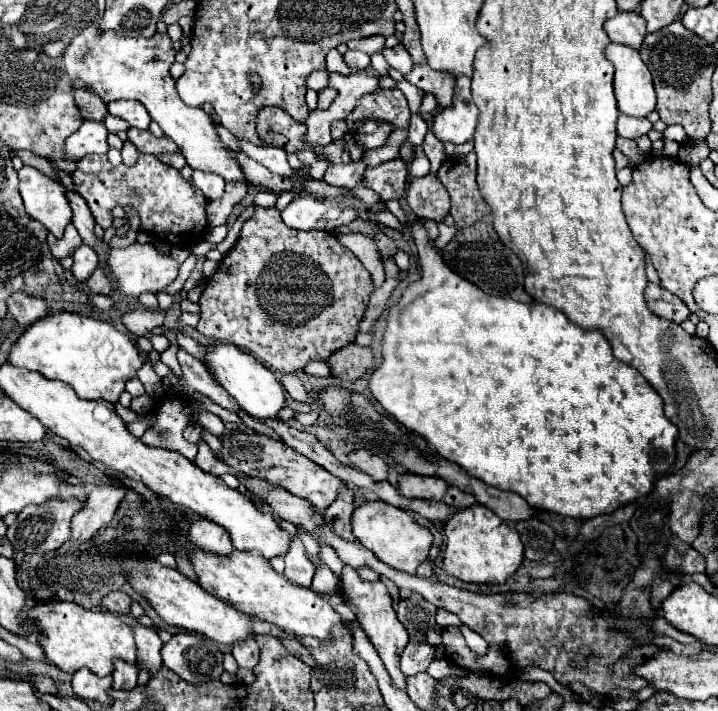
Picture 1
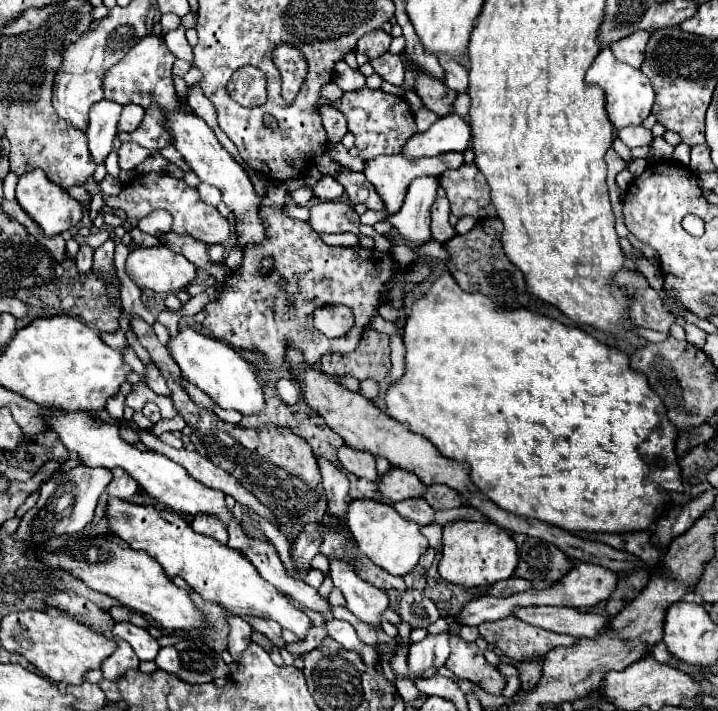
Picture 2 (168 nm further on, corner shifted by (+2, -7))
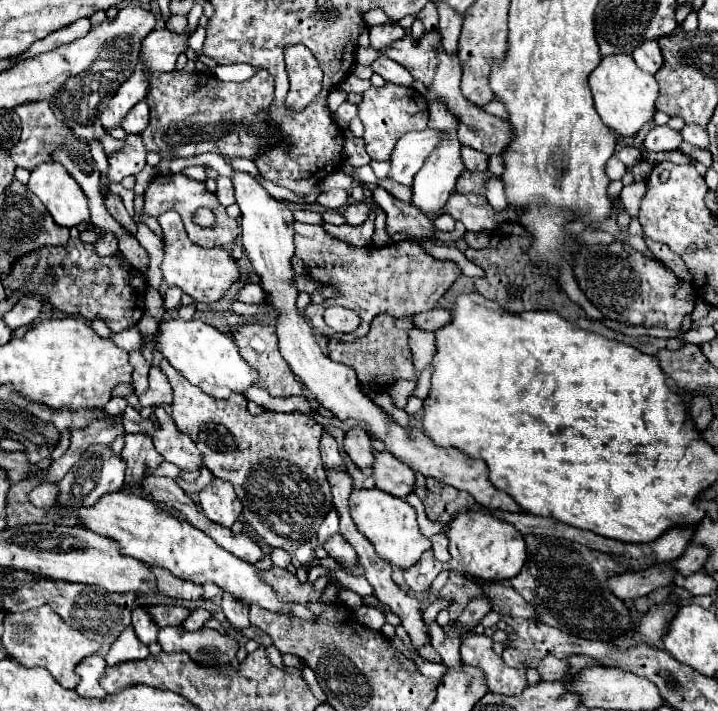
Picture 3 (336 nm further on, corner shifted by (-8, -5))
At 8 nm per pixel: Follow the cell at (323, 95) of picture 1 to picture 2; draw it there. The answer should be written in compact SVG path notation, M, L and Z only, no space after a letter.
M361 88L345 92L337 102L337 108L345 112L349 122L349 132L355 134L355 146L363 160L371 160L379 154L399 154L401 146L417 132L413 112L403 96L385 94L383 90Z

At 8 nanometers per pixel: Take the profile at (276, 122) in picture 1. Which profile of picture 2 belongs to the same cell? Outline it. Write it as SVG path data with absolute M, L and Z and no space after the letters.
M343 168L335 178L345 188L347 198L351 200L351 204L359 204L361 202L369 210L383 210L385 208L381 198L377 198L377 192L373 190L371 182L367 182L363 172L353 172L349 168Z

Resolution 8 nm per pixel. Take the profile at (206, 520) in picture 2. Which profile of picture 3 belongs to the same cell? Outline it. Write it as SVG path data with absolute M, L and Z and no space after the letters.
M219 478L209 488L205 488L199 496L201 496L203 514L211 522L217 522L225 528L231 528L243 512L243 504L235 496L235 490L231 488L231 484Z

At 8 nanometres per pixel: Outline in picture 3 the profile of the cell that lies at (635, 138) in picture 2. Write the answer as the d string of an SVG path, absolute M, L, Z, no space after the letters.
M655 126L655 128L647 134L643 146L645 146L647 150L653 150L653 152L675 150L681 140L683 140L681 134L675 132L675 130L671 130L669 126Z

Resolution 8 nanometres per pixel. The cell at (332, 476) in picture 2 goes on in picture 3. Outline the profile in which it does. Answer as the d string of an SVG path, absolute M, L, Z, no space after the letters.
M323 434L321 438L321 458L323 458L323 464L327 470L339 470L339 472L345 472L345 464L343 464L343 458L339 454L339 448L337 448L337 442L333 436L329 434Z

